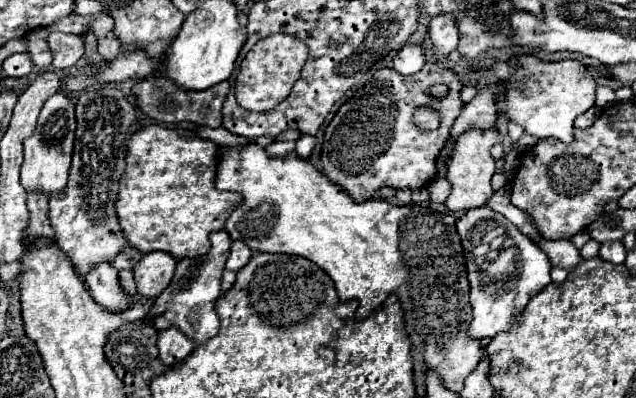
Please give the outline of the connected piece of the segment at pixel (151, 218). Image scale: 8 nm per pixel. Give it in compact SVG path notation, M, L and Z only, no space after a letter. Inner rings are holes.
M149 125L131 135L127 143L127 157L125 157L127 169L121 177L119 195L117 195L117 217L123 233L127 235L127 241L137 251L147 253L133 269L139 295L157 297L173 279L175 265L177 265L175 259L205 255L207 249L211 247L209 233L221 231L225 227L227 217L243 203L243 197L239 193L219 191L215 187L219 155L221 155L221 147L217 143L213 143L211 139L199 137L191 129L181 129L181 127L171 129L161 125Z

